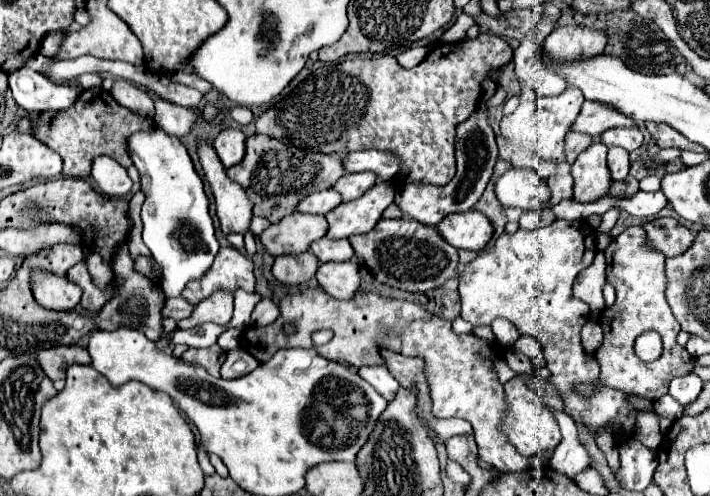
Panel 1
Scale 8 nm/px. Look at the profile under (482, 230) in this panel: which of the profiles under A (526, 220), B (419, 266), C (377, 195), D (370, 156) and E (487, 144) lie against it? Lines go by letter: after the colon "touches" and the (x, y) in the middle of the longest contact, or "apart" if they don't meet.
A: apart
B: touches (445, 239)
C: apart
D: apart
E: touches (452, 212)

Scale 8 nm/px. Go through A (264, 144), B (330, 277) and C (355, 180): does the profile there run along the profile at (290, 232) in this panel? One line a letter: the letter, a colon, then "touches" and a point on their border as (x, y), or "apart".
A: touches (283, 218)
B: apart
C: apart

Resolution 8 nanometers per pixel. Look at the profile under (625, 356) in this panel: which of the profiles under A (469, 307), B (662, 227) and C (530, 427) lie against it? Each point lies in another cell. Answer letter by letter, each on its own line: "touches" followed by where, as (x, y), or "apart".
A: touches (606, 385)
B: touches (651, 245)
C: apart

